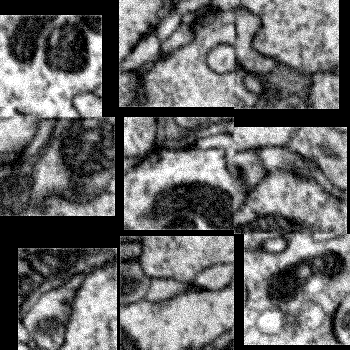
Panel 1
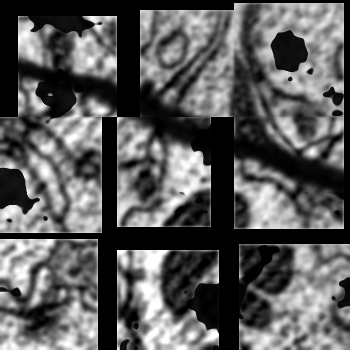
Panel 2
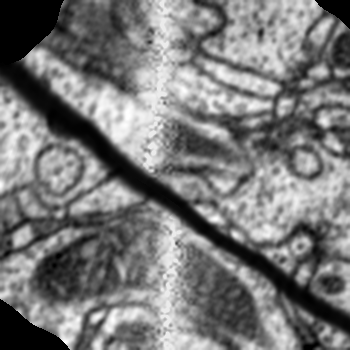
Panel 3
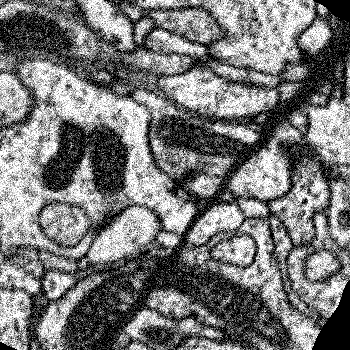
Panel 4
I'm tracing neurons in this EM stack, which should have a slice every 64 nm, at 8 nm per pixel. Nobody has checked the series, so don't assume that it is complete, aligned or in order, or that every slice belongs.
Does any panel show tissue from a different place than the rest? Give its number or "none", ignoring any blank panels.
none

